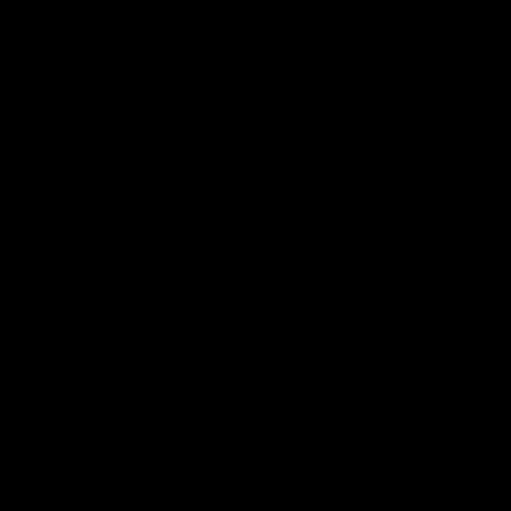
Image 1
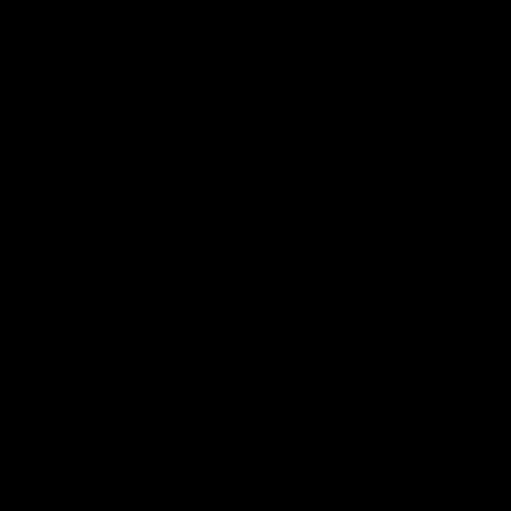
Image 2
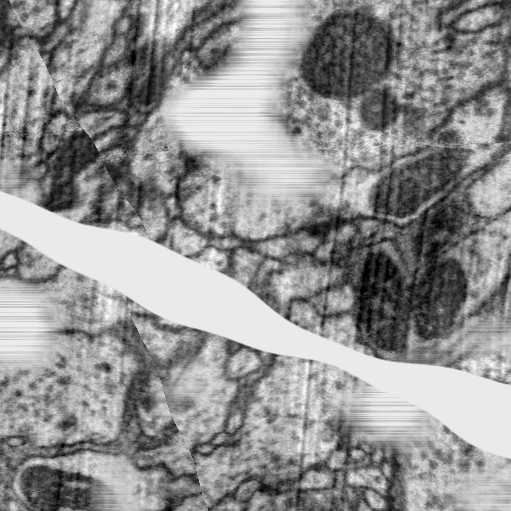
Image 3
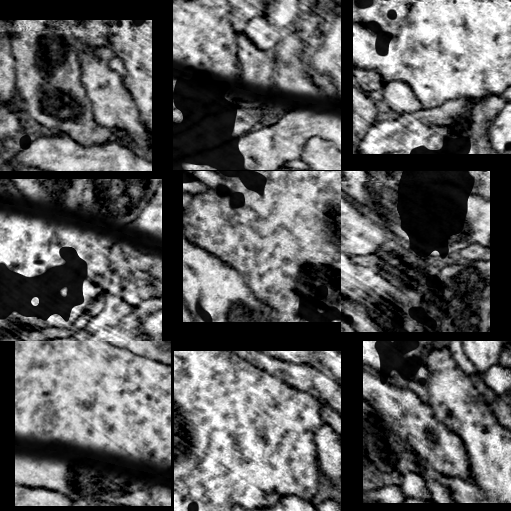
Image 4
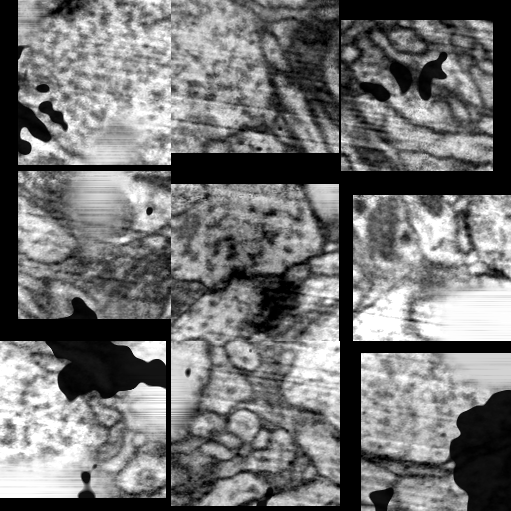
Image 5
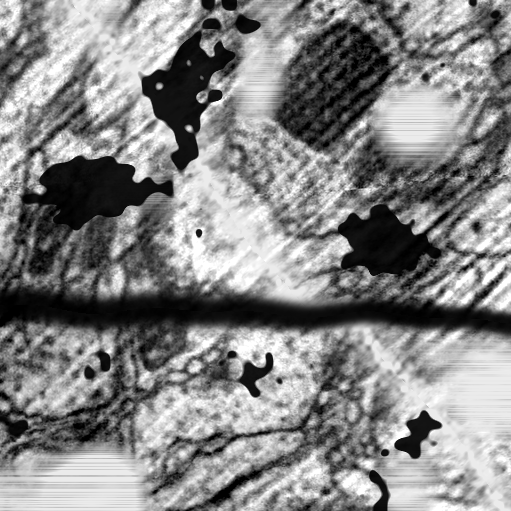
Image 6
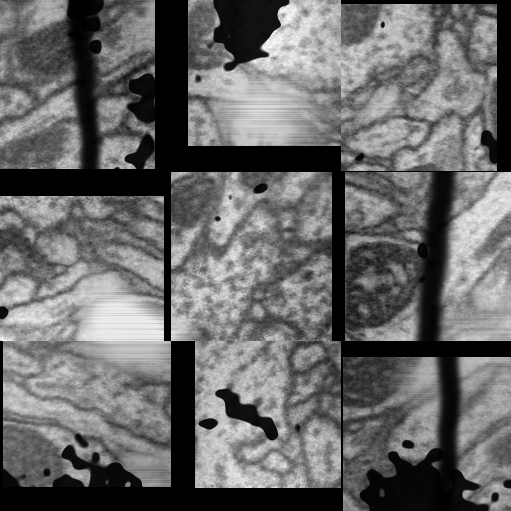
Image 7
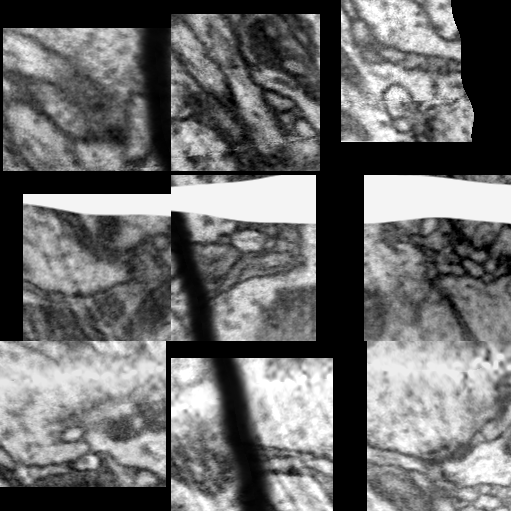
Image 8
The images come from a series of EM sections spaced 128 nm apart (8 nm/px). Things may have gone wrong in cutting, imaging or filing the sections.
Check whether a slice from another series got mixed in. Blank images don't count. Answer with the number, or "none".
none

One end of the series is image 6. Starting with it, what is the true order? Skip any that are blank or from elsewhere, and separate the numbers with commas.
6, 3, 4, 5, 8, 7

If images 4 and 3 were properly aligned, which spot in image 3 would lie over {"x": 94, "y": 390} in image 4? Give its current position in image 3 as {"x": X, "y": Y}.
{"x": 61, "y": 361}

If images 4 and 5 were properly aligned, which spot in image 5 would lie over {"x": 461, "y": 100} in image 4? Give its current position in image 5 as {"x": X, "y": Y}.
{"x": 253, "y": 288}

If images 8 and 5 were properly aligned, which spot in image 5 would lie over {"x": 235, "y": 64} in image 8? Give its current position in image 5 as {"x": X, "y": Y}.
{"x": 307, "y": 70}

